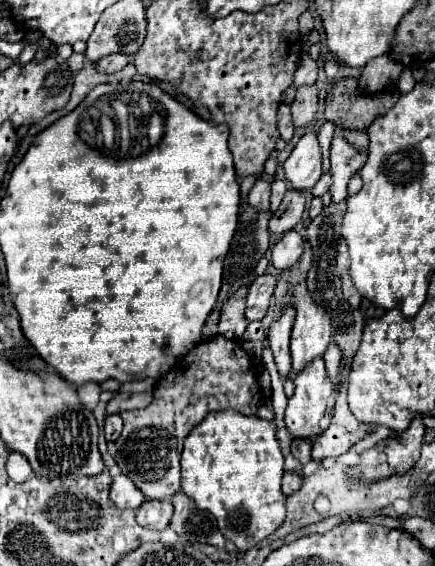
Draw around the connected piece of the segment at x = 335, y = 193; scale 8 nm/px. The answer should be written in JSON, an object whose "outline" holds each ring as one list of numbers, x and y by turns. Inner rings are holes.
{"outline":[[334,135,330,143,330,175,332,175,332,185,330,185,330,195,332,203,340,203,348,197,346,185,352,173,356,173,364,165,366,155,358,151,354,145,350,145,342,135]]}

